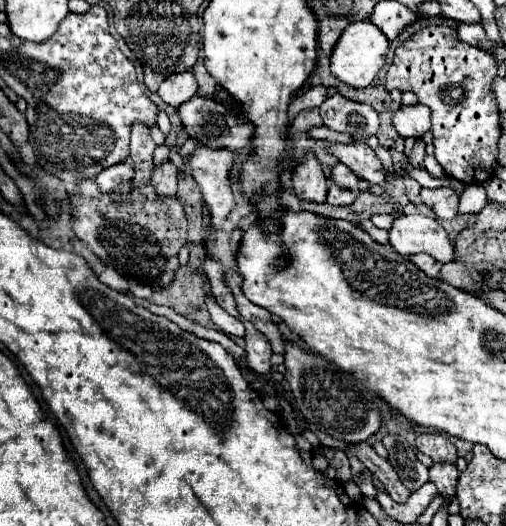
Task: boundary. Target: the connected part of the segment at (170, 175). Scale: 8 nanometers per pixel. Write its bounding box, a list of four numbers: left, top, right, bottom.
[152,159,178,197]

